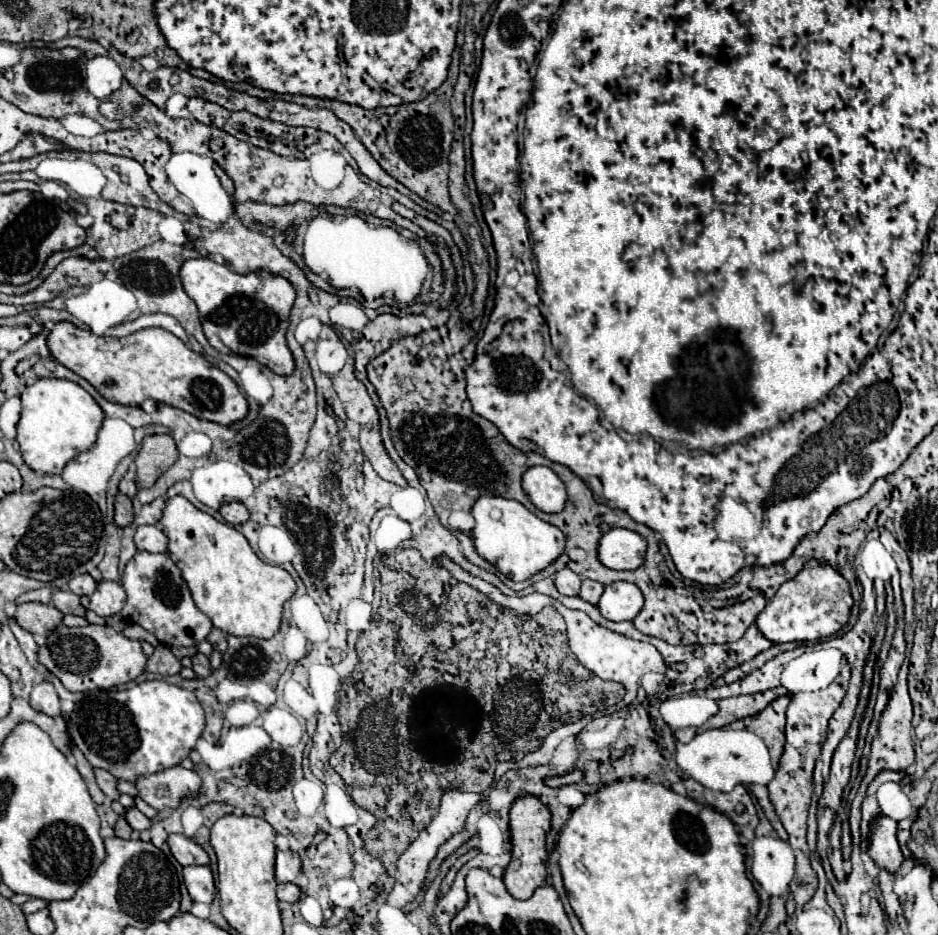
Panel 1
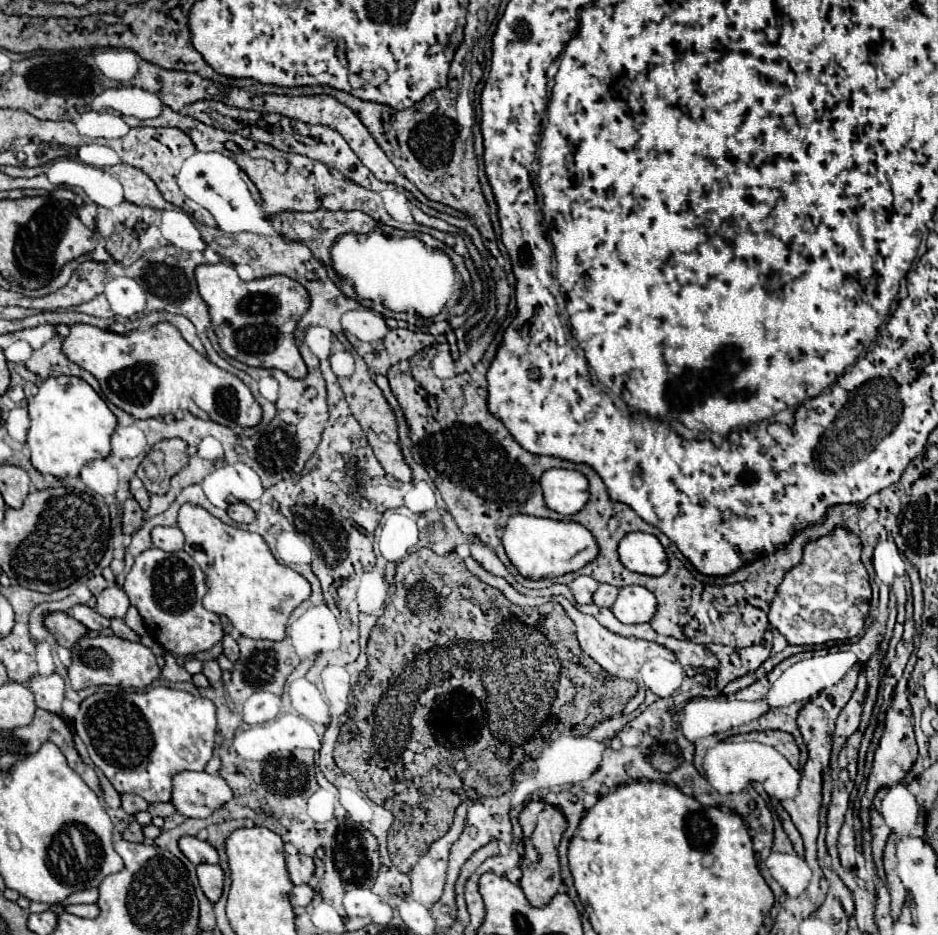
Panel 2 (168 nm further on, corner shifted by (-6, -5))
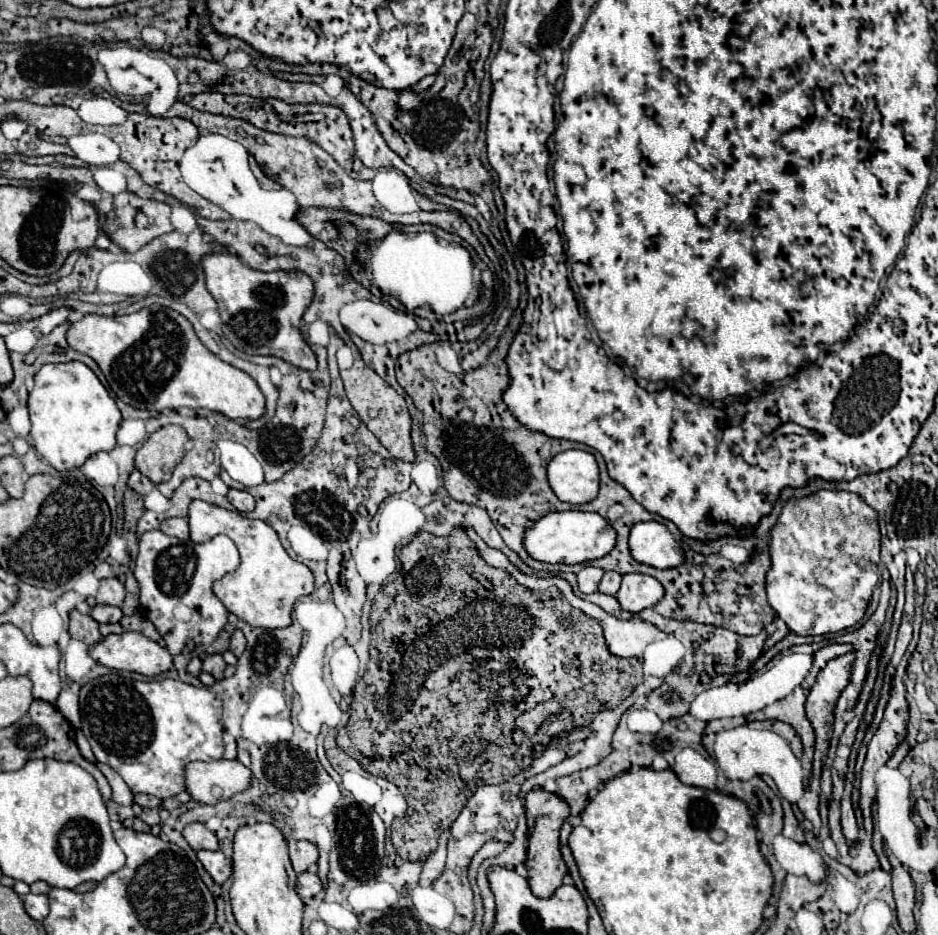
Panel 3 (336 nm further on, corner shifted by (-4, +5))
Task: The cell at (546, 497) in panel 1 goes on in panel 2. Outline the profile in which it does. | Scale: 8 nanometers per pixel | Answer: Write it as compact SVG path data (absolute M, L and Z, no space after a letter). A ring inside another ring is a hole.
M549 469L541 477L545 505L561 515L575 515L589 499L587 479L569 469Z

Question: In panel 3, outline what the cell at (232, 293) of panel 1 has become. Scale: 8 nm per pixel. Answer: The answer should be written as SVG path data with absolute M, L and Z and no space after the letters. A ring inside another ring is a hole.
M209 253L201 261L207 291L219 305L225 337L243 353L273 355L299 369L313 371L317 367L315 353L301 335L301 317L313 301L313 281L297 271L255 271L231 253Z

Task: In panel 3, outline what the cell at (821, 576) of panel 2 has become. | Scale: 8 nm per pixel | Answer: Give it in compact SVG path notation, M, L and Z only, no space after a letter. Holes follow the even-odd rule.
M819 489L815 495L807 495L803 499L789 499L781 513L777 523L769 529L769 553L771 553L771 569L767 571L767 599L769 605L775 609L775 613L787 623L787 627L797 633L797 635L825 635L825 633L837 633L843 629L853 627L859 623L865 615L865 609L869 605L873 587L879 581L877 573L877 563L879 563L879 551L881 551L881 533L879 533L879 521L877 521L877 511L861 499L861 495L851 493L851 491L831 491L831 489Z

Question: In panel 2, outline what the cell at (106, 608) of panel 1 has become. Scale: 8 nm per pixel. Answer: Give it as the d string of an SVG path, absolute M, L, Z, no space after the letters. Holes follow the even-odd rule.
M107 587L97 597L95 611L107 619L113 619L113 617L123 619L127 609L129 609L129 597L121 587Z

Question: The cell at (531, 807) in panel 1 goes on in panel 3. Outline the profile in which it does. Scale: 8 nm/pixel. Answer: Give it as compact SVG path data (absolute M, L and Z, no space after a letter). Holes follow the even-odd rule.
M537 789L527 793L525 813L529 825L529 847L527 847L527 861L525 861L525 867L529 869L529 885L533 895L551 897L555 889L563 883L563 877L567 875L567 865L559 851L559 829L563 821L569 817L569 805L555 793Z

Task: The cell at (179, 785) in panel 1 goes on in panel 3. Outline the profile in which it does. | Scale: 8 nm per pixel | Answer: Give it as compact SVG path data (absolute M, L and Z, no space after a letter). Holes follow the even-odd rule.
M193 761L187 765L187 791L199 803L225 801L253 783L253 773L241 761Z

